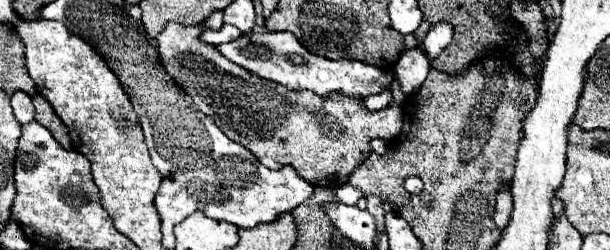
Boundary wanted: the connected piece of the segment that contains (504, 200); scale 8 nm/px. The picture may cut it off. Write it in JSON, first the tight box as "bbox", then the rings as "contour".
{"bbox":[493,188,513,230],"contour":[[[509,188],[501,190],[497,194],[497,204],[495,204],[495,214],[493,214],[493,220],[495,224],[503,230],[505,224],[509,222],[511,218],[511,210],[513,210],[513,200],[511,200],[511,194],[509,194]]]}

